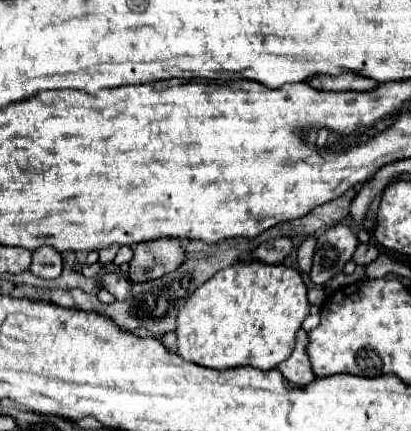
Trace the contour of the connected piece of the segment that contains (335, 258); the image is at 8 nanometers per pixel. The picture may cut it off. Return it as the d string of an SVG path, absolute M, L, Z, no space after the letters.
M335 225L327 229L319 239L313 255L313 265L309 277L315 285L329 283L339 275L347 261L351 261L357 247L357 237L347 225Z

